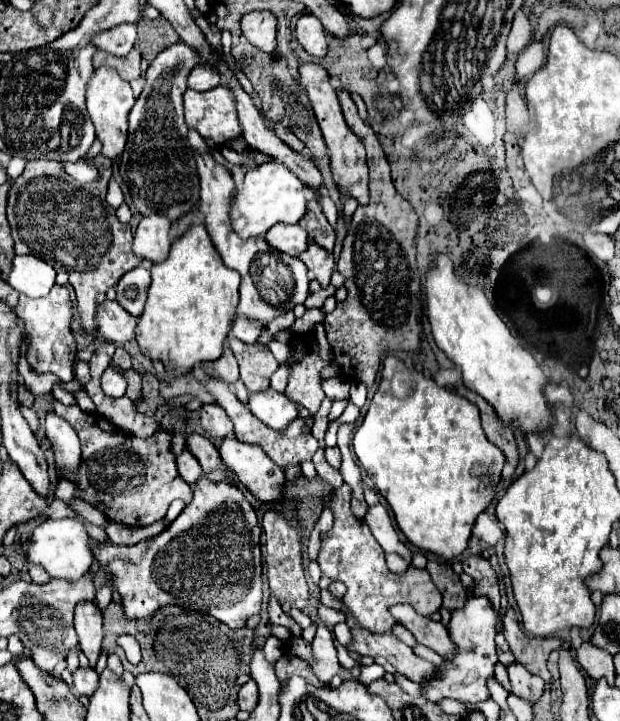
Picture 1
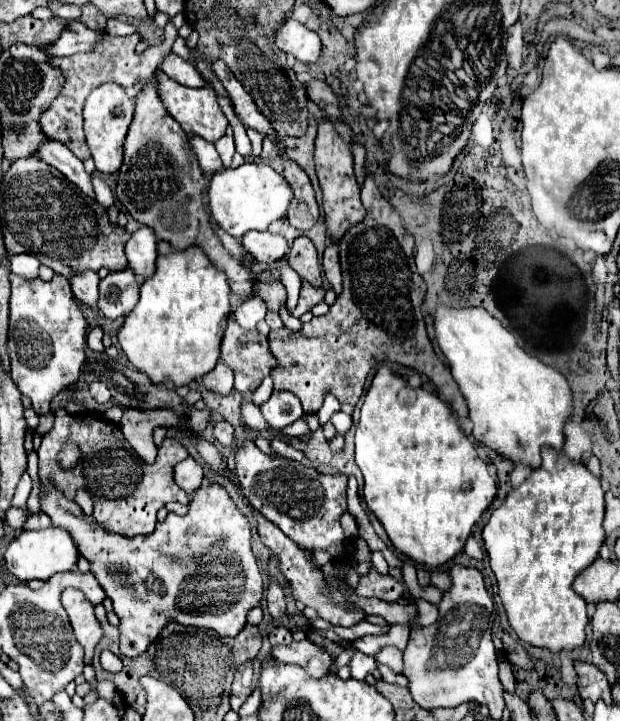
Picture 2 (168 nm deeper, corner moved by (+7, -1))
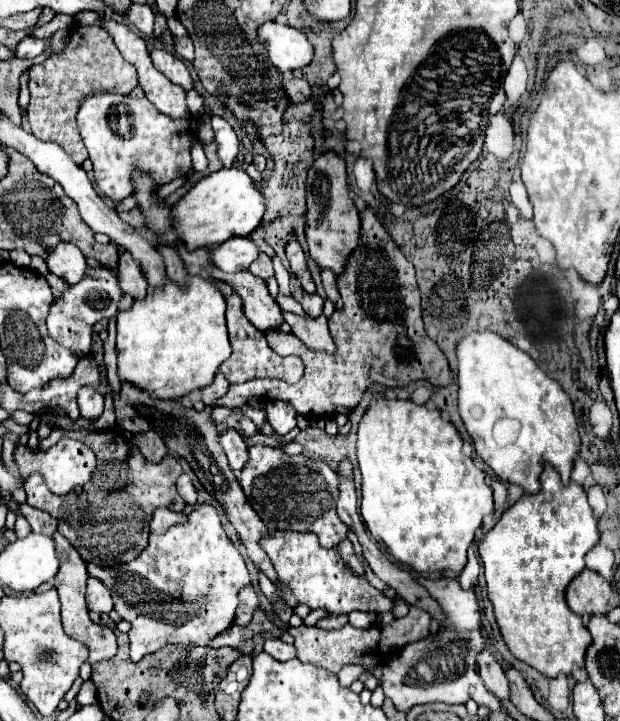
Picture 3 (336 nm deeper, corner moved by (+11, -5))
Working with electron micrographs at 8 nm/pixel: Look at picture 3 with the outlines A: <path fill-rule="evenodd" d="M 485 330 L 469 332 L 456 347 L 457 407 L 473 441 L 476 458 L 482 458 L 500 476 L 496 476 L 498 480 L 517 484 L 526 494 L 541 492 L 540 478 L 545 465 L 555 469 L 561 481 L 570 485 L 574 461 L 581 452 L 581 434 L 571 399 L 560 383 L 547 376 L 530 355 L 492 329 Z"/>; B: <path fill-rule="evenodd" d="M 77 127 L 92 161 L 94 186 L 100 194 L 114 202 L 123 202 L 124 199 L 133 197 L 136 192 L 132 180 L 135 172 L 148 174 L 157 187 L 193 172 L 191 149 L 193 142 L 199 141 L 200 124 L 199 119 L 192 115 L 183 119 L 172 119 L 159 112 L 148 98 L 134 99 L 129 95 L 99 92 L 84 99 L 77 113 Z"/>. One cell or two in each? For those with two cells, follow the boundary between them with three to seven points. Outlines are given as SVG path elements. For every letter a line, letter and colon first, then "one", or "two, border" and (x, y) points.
A: one
B: one

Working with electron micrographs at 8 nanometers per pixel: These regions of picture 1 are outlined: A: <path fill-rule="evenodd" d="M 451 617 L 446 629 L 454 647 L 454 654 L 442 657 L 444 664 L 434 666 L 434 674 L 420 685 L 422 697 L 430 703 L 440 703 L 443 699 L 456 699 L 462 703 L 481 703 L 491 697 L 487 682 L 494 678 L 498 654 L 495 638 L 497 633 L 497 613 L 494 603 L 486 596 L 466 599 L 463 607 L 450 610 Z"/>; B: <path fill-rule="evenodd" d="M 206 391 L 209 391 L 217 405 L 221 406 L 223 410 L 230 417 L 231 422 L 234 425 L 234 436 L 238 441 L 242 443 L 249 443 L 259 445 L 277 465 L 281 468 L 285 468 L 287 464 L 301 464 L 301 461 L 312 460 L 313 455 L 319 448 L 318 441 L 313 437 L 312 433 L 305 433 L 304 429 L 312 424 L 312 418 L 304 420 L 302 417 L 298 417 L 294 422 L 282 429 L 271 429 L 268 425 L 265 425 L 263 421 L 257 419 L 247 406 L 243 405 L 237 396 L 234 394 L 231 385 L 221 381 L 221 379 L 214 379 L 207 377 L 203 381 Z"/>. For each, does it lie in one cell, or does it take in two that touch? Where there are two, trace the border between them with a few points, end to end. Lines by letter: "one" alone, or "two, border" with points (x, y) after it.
A: one
B: one

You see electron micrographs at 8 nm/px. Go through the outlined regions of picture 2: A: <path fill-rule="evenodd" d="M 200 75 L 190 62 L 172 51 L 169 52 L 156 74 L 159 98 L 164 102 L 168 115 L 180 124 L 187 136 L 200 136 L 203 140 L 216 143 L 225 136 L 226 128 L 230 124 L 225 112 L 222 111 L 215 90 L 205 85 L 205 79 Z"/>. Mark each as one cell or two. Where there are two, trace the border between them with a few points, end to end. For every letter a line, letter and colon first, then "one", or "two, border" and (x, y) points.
A: two, border (159, 70), (182, 85), (191, 87), (205, 85)

